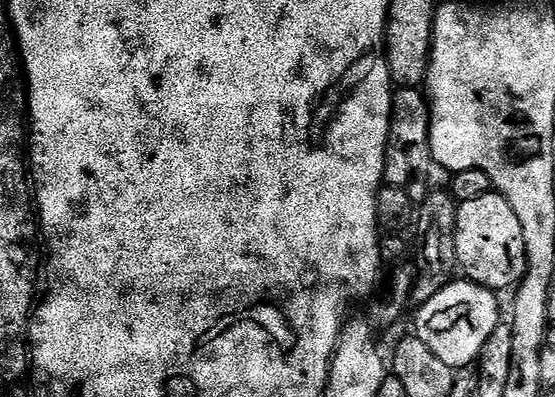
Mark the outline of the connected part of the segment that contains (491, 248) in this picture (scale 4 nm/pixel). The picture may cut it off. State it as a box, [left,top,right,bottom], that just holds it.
[455,190,525,290]

